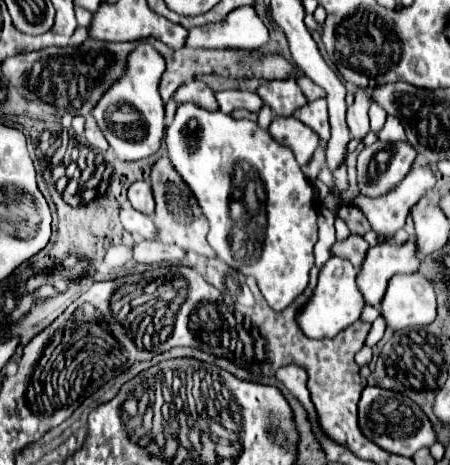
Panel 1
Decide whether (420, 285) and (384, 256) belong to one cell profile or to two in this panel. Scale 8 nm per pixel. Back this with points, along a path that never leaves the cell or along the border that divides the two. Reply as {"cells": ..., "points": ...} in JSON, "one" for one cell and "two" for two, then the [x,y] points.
{"cells":"two","points":[[379,309],[379,307],[381,307],[382,300],[384,299],[389,281],[396,274],[413,274],[414,272],[418,271]]}

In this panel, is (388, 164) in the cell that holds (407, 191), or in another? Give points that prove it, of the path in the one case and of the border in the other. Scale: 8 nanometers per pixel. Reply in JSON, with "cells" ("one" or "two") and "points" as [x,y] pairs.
{"cells":"two","points":[[359,195],[374,199],[394,191],[394,188],[397,188],[408,175],[415,159],[418,158]]}

